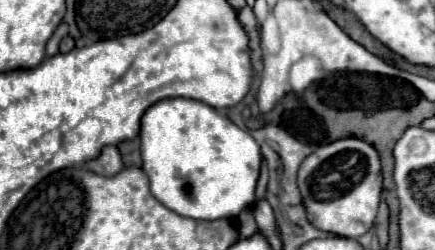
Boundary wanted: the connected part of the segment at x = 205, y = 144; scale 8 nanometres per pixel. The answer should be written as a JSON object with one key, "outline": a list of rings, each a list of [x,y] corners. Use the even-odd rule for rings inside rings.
{"outline":[[[183,97],[157,101],[141,117],[139,141],[153,197],[177,215],[215,221],[237,217],[241,209],[253,205],[261,149],[223,111]]]}

